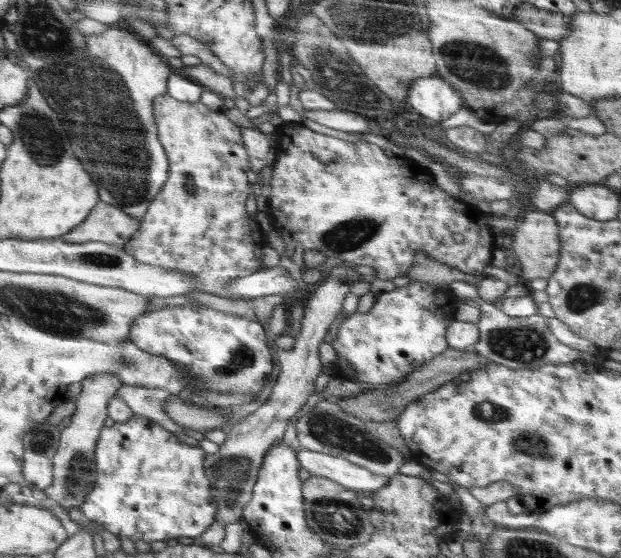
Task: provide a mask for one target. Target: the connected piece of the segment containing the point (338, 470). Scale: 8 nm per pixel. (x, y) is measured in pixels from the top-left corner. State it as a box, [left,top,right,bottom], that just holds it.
[297,448,390,494]

